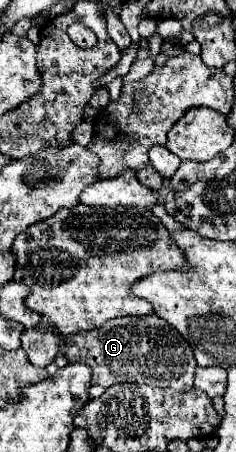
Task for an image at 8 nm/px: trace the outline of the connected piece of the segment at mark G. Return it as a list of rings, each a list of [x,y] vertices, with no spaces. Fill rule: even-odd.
[[[158,315],[116,317],[108,319],[104,327],[64,337],[64,355],[68,363],[84,363],[92,369],[92,385],[110,387],[116,383],[146,383],[168,387],[174,391],[188,391],[194,385],[196,361],[192,347]]]

